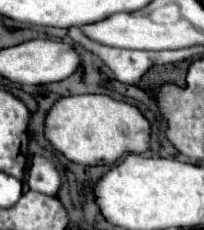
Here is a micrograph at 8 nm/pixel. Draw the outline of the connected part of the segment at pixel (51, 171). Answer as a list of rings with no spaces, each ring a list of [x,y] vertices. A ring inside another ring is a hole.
[[[36,156],[30,164],[30,172],[28,172],[28,186],[36,192],[42,194],[50,194],[54,196],[60,188],[60,180],[62,180],[62,172],[56,170],[56,164]]]

